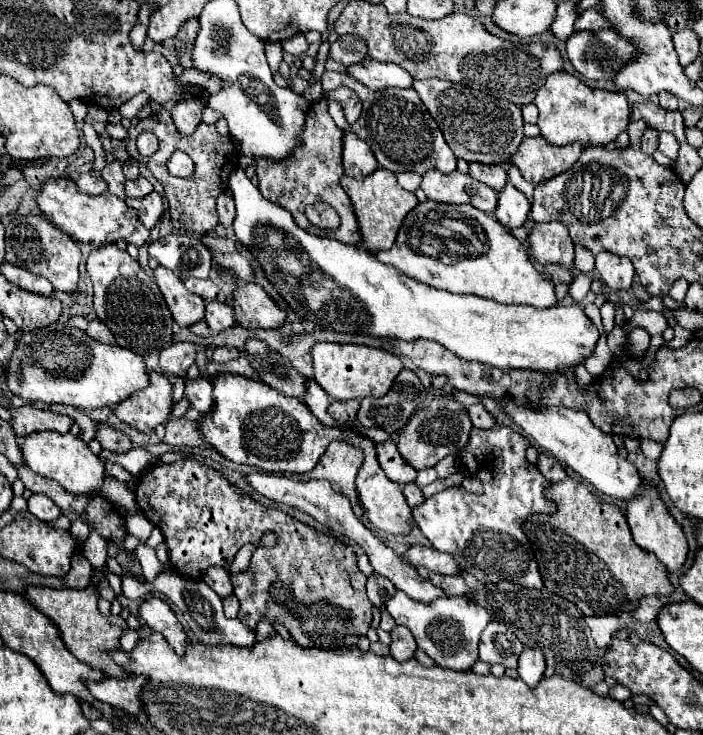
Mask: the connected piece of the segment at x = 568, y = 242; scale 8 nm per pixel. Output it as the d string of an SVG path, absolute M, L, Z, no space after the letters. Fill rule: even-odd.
M560 221L536 223L528 241L532 243L532 255L538 263L562 263L574 267L574 243Z

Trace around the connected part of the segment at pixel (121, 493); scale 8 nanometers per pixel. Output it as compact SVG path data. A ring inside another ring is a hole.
M46 431L32 433L24 439L22 453L24 453L26 465L34 473L40 473L42 477L54 479L56 483L60 483L62 489L66 489L74 495L88 495L88 493L98 495L98 497L106 499L110 505L120 507L126 515L136 515L138 513L134 493L122 481L106 475L104 463L88 449L88 445L82 439L74 437L72 433L66 433L66 435L46 433Z

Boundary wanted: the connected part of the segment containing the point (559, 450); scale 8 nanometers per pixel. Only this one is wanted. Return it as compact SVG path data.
M502 397L498 405L512 419L512 423L516 423L524 431L528 439L532 439L540 449L544 449L560 463L566 463L566 467L576 471L580 477L588 479L600 493L618 497L624 501L632 499L638 493L642 477L638 475L636 467L628 463L622 455L618 455L612 435L600 433L600 429L596 429L596 425L590 423L588 413L566 409L566 407L520 409L520 405L512 405L508 397Z

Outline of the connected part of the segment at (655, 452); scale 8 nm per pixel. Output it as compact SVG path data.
M642 439L642 441L640 441L640 449L642 449L642 453L644 453L648 459L658 461L658 457L660 457L660 453L662 453L662 443L652 441L652 439Z

